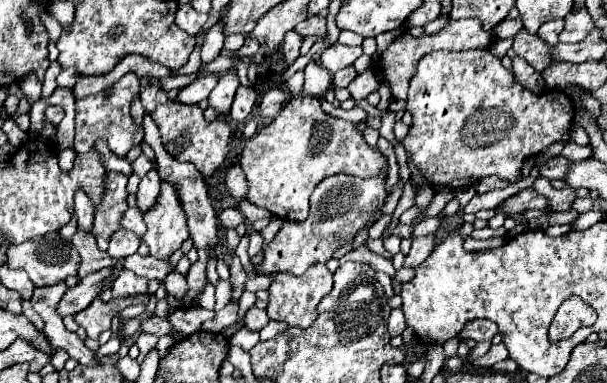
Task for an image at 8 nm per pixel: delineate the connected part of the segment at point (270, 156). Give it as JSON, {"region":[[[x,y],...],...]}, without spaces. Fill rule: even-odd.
{"region":[[[308,95],[290,99],[270,125],[248,139],[240,163],[248,181],[248,201],[288,221],[304,221],[308,217],[308,195],[324,177],[336,173],[372,177],[388,167],[386,157],[366,145],[354,123],[328,115],[322,109],[322,101]]]}

